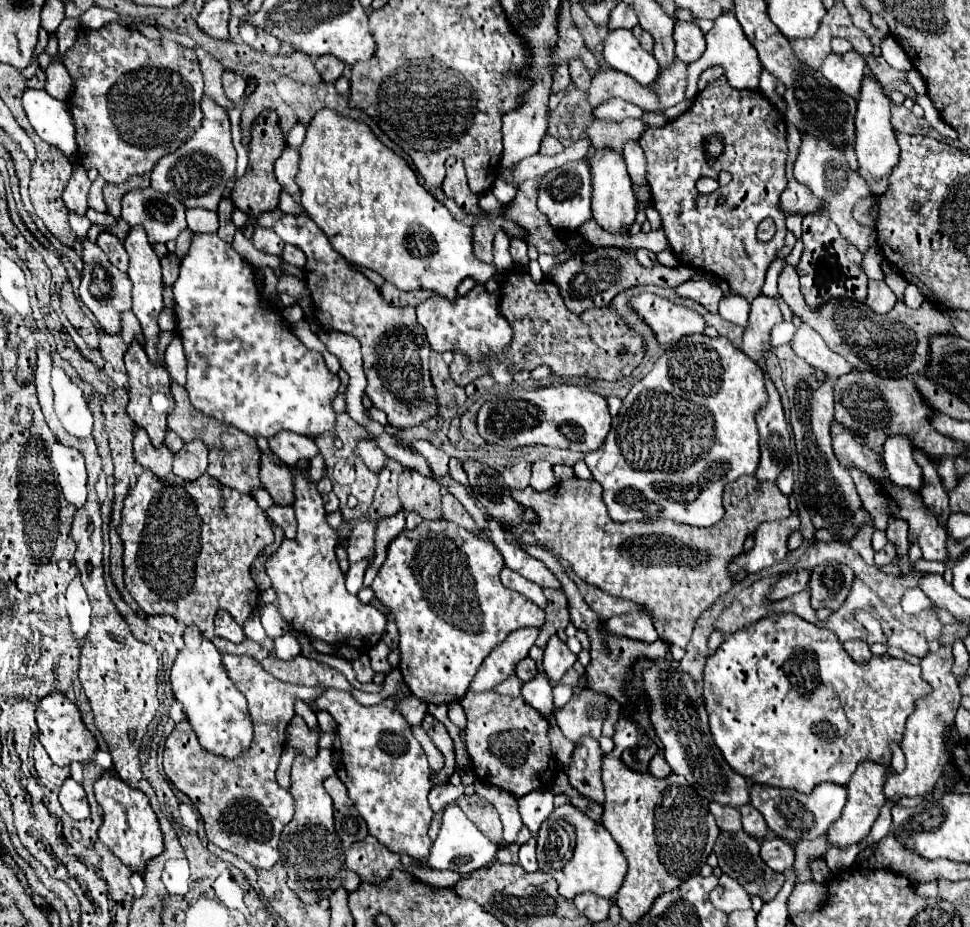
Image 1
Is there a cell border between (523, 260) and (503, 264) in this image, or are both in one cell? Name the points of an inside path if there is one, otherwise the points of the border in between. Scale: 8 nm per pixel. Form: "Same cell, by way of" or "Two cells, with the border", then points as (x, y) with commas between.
Two cells, with the border (512, 238), (509, 245), (509, 251), (515, 265)

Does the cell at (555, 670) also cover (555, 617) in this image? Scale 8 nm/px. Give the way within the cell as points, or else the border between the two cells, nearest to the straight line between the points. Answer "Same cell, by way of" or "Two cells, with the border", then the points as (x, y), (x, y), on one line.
Two cells, with the border (544, 649), (547, 646), (548, 640), (552, 636), (556, 635), (558, 638), (561, 638), (561, 641), (566, 641)

